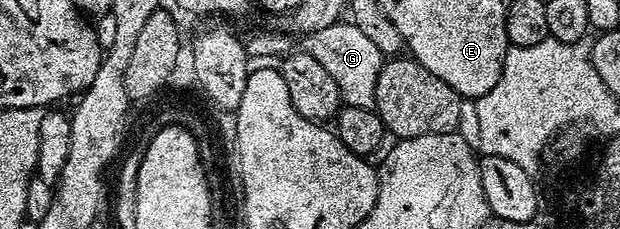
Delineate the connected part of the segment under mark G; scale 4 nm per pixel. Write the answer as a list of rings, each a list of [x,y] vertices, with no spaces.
[[[341,21],[334,26],[327,26],[326,29],[305,36],[301,43],[301,50],[307,55],[312,55],[334,79],[335,84],[338,85],[341,102],[345,106],[368,110],[375,106],[374,86],[377,85],[384,56],[358,27],[351,22]]]

